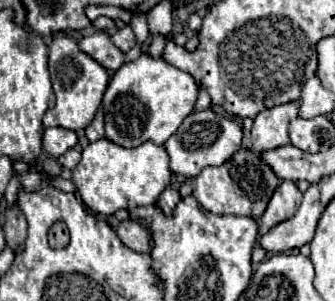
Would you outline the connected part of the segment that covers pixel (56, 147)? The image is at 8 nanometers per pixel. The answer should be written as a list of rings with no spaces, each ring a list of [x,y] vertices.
[[[46,128],[44,136],[42,136],[44,152],[52,158],[62,156],[66,150],[74,148],[76,142],[78,142],[76,134],[72,130],[66,130],[66,128]]]

